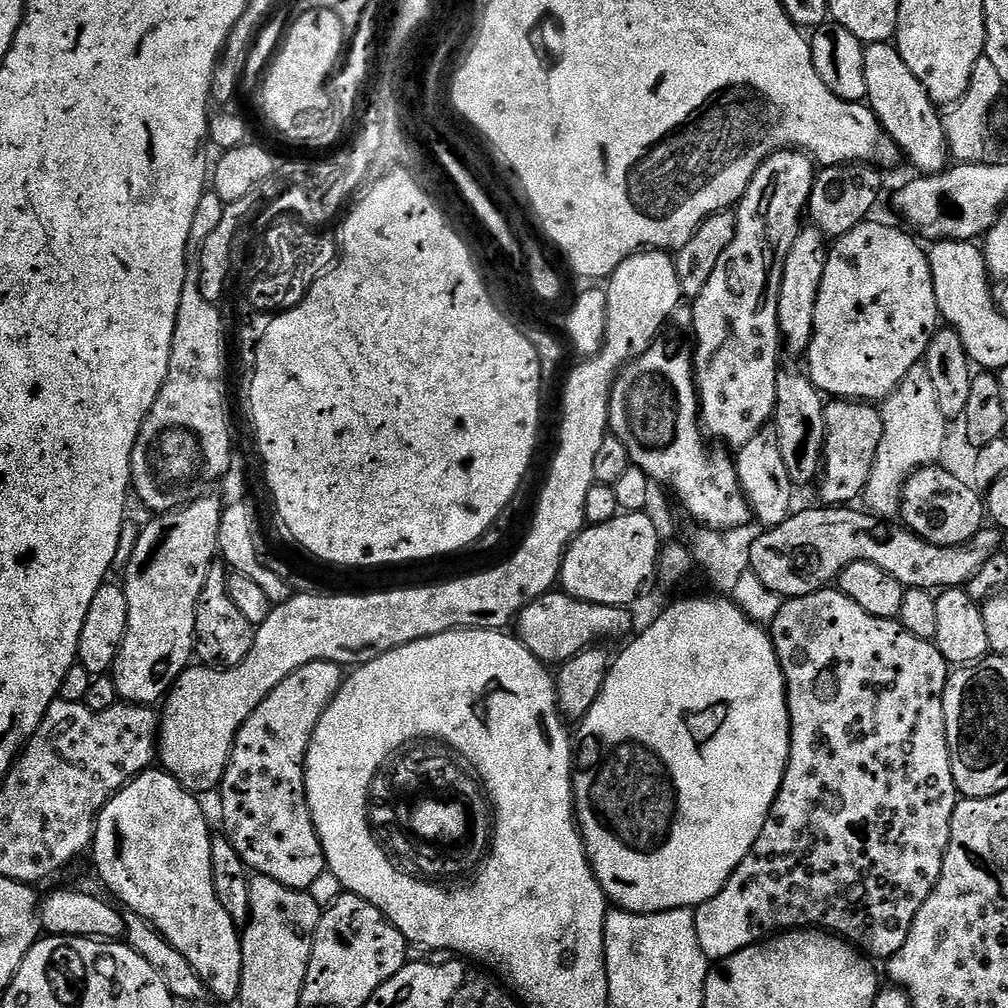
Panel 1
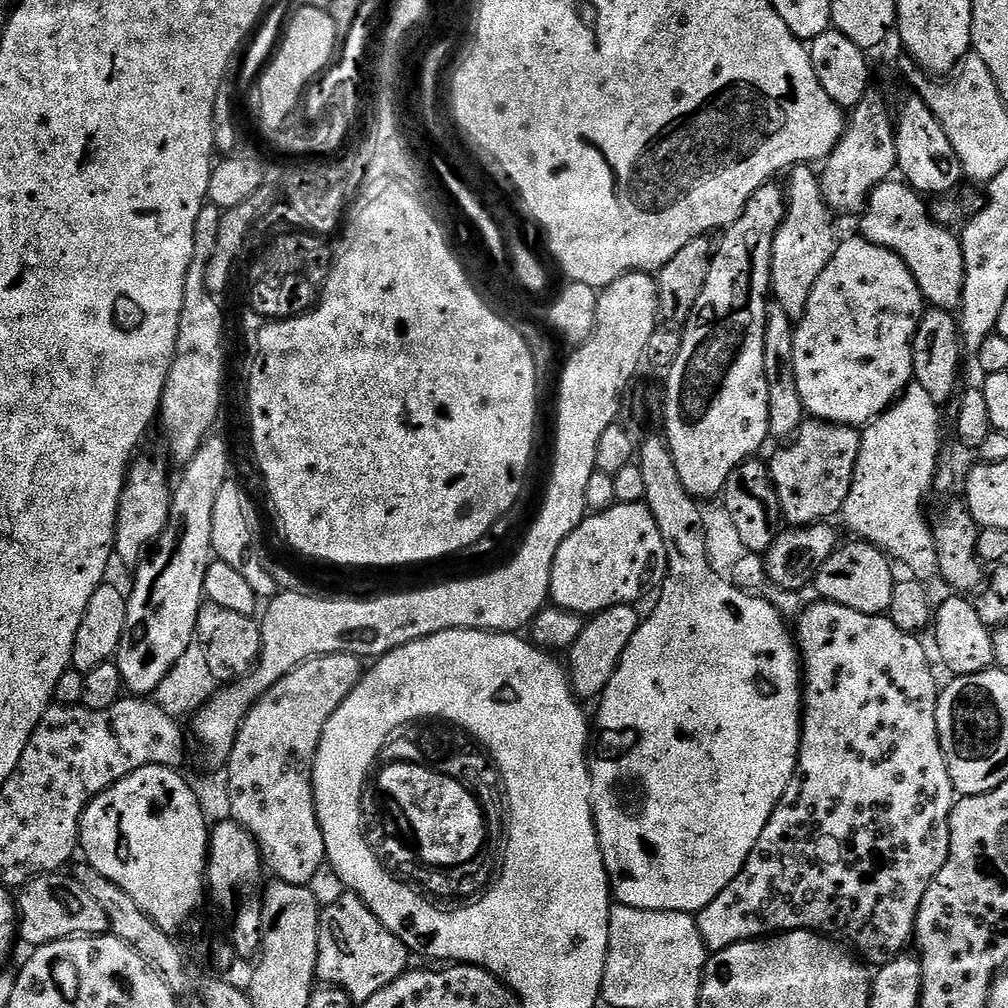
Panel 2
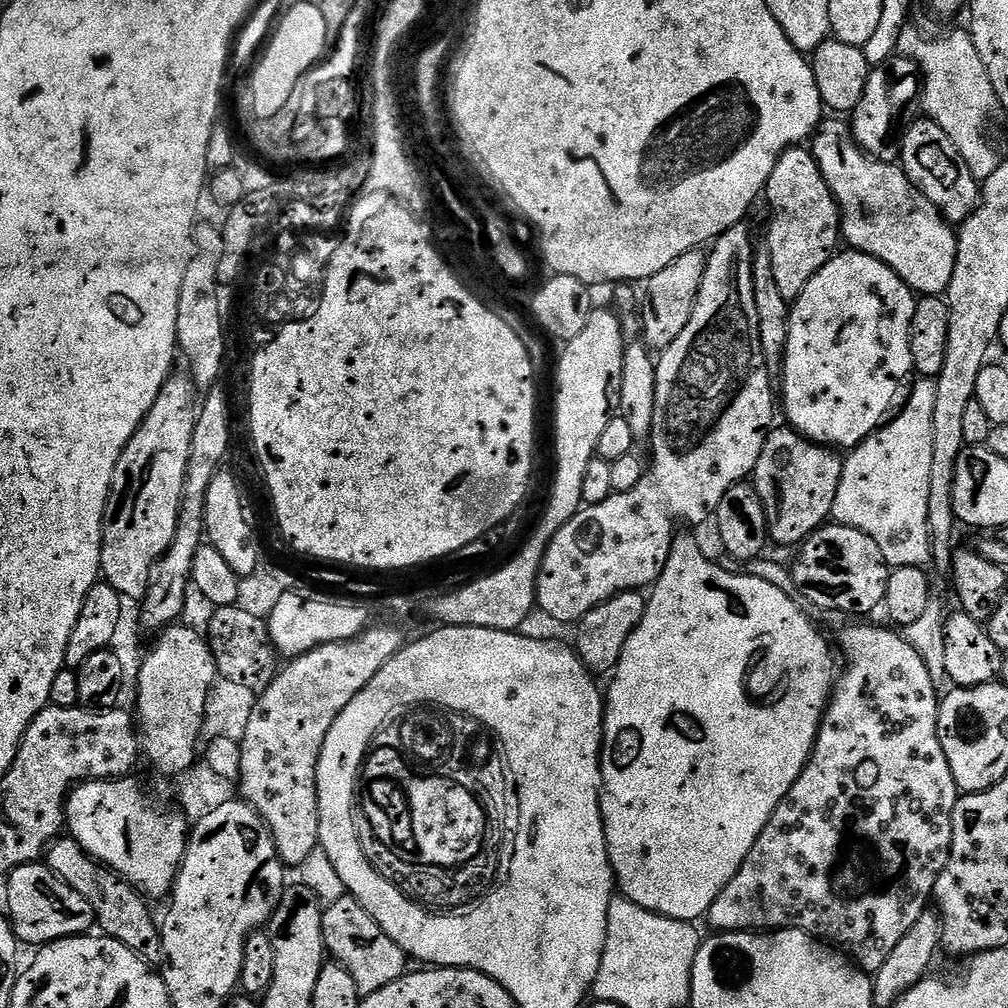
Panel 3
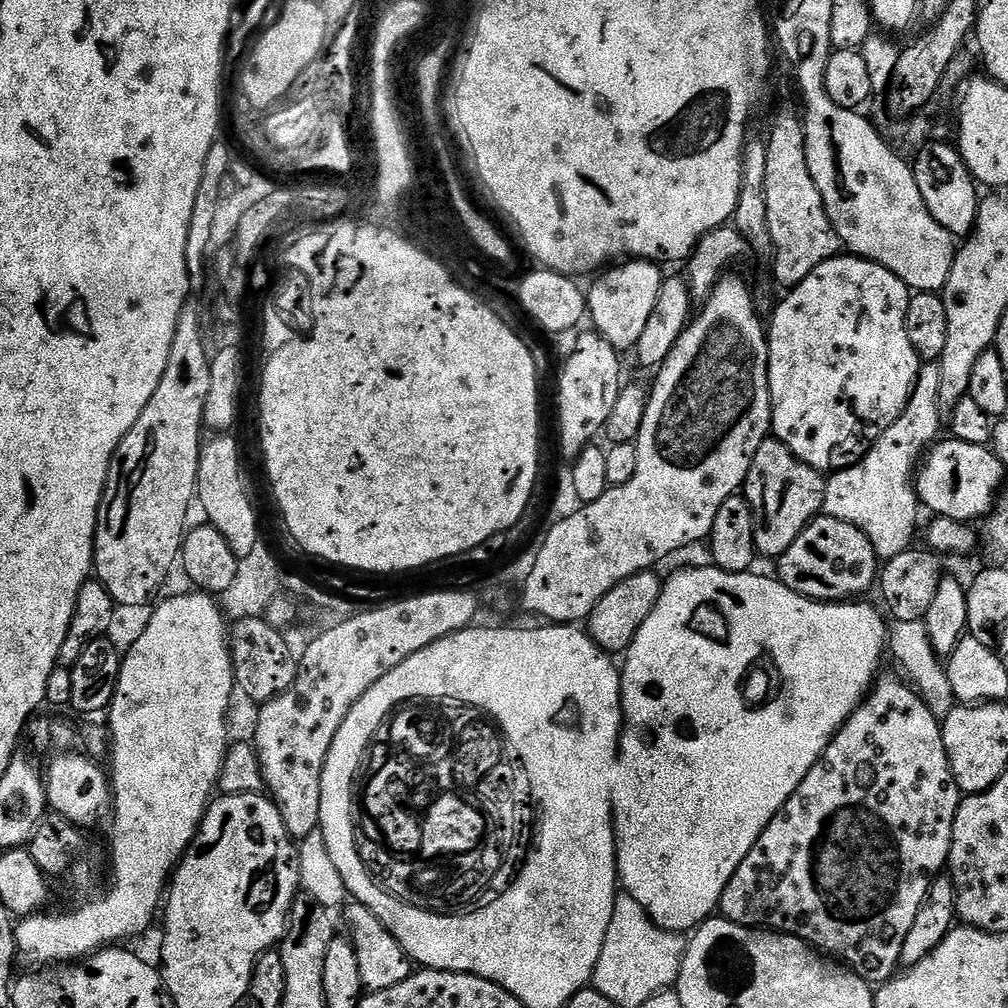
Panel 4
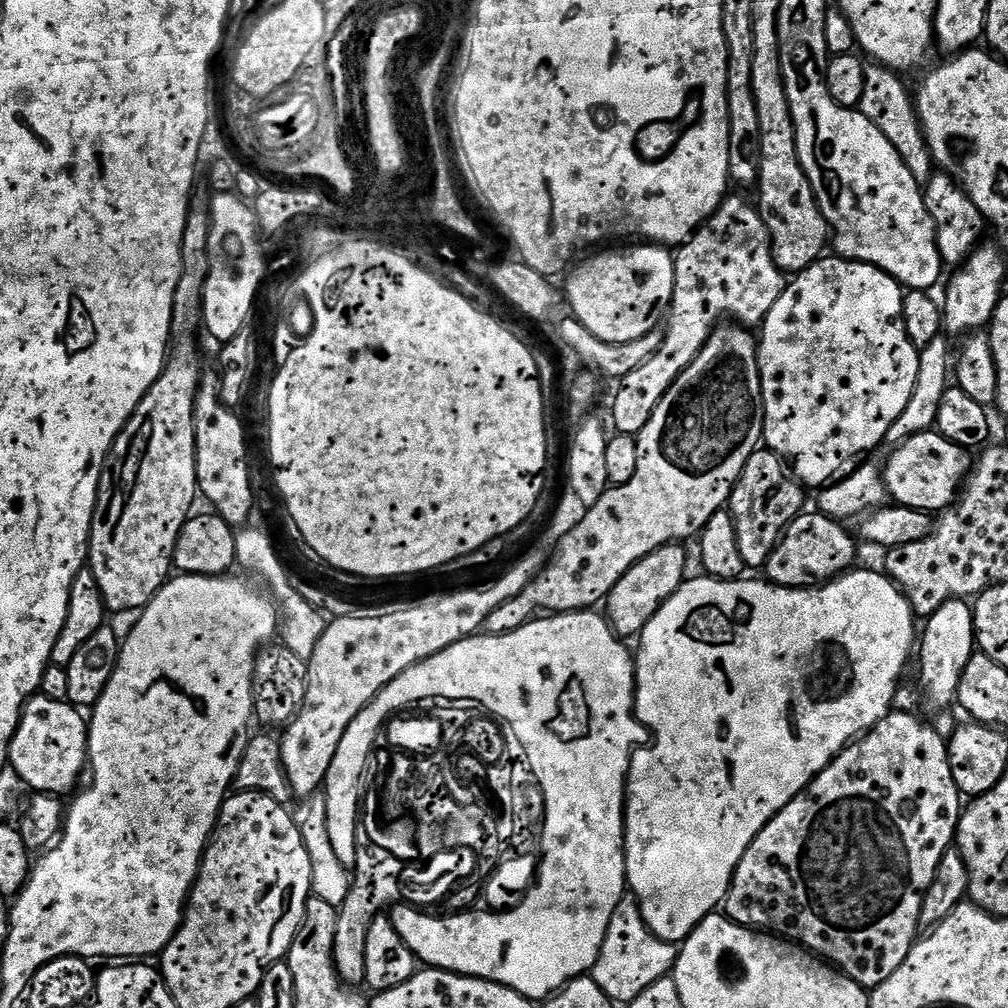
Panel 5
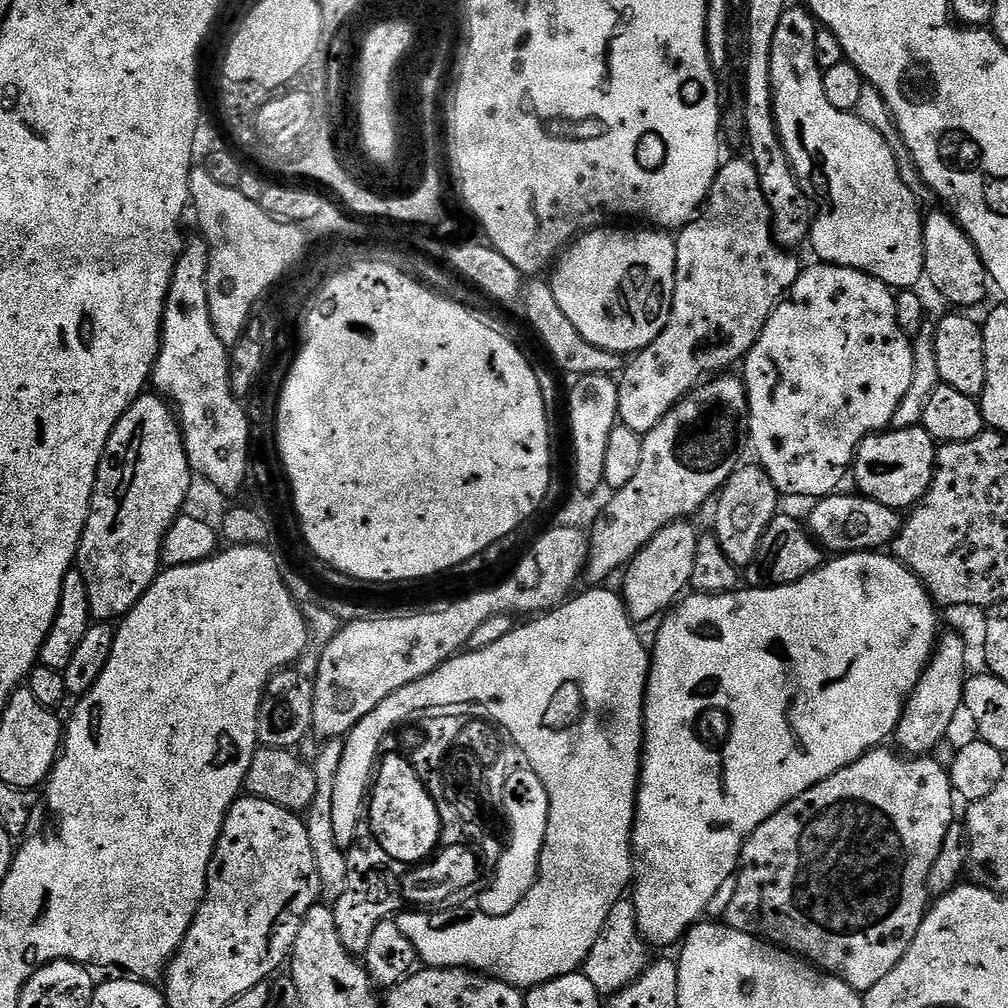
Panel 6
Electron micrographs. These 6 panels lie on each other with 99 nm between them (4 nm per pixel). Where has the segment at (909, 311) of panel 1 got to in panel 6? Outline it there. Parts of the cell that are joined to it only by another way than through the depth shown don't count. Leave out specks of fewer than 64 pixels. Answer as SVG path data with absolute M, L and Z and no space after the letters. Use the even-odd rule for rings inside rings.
M823 262L813 263L813 268L805 267L800 276L794 282L791 292L780 301L773 310L771 318L766 322L758 342L742 361L742 379L744 388L748 391L748 444L756 451L755 459L760 467L766 470L768 477L774 482L776 491L781 497L788 495L812 495L816 497L831 496L841 486L844 475L849 475L856 459L856 452L860 443L867 436L885 431L891 425L894 414L906 398L906 390L910 390L910 382L914 378L914 362L916 354L913 341L898 326L898 314L896 313L896 298L893 289L889 288L878 278L874 278L868 272L859 272L853 268L843 268L837 264Z

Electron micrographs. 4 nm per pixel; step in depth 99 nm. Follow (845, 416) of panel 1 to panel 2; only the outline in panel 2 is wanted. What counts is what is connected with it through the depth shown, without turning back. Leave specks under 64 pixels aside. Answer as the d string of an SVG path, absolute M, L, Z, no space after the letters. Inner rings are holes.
M805 419L800 431L795 433L796 444L789 443L780 449L770 459L772 481L778 494L781 517L789 525L807 526L831 521L831 516L841 515L846 494L850 494L850 482L854 478L854 466L860 453L861 433L851 424L830 424L827 420Z

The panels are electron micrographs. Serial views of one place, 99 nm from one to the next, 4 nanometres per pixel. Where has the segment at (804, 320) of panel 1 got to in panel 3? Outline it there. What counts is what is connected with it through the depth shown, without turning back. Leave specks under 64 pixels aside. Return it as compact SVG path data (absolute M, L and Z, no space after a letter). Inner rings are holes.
M793 146L786 149L774 166L774 174L770 174L766 189L766 200L772 207L772 225L768 228L766 243L770 250L770 258L774 262L774 278L782 298L794 301L802 290L806 290L806 282L826 266L836 255L842 244L840 230L840 207L832 196L830 186L826 186L826 178L822 178L822 170L813 158L811 151L804 146Z

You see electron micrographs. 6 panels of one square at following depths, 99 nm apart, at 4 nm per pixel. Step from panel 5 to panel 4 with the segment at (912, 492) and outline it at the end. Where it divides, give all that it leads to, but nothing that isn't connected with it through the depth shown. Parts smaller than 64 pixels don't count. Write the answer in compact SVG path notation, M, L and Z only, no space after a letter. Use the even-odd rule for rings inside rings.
M951 438L944 439L932 445L922 467L917 471L914 477L916 495L921 505L927 511L929 508L932 511L930 513L935 514L937 517L945 516L948 519L965 522L975 522L976 519L976 521L979 521L987 516L997 503L998 493L1001 491L1001 489L999 490L1000 483L1003 482L1004 476L1006 476L1006 470L1002 466L1002 462L998 462L998 458L992 453L991 447Z

